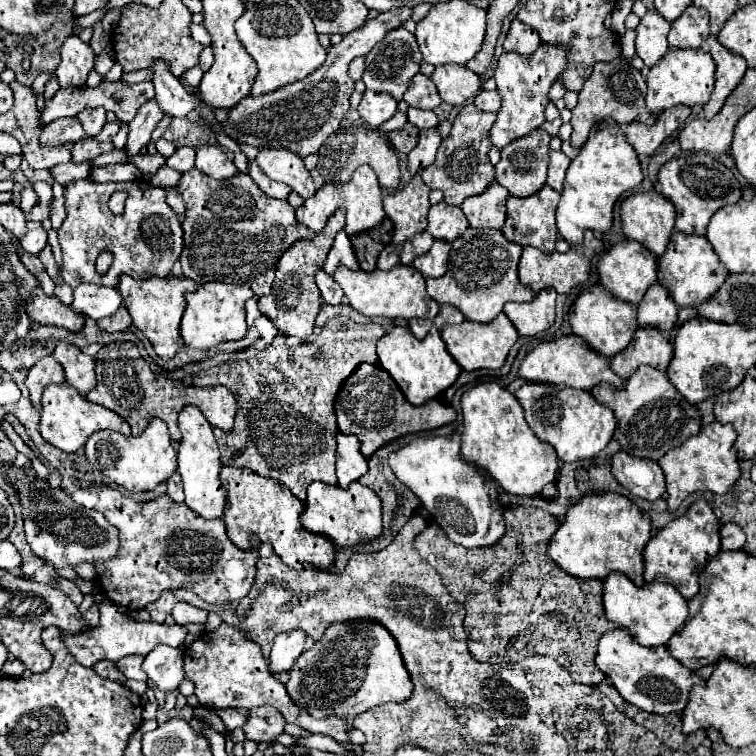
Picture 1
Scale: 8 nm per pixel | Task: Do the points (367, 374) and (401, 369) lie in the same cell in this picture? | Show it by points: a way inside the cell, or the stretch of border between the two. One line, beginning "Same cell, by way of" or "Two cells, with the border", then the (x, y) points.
Two cells, with the border (378, 365), (381, 365), (389, 373), (389, 376), (395, 380), (405, 398), (413, 406), (423, 406), (428, 401), (438, 399)

